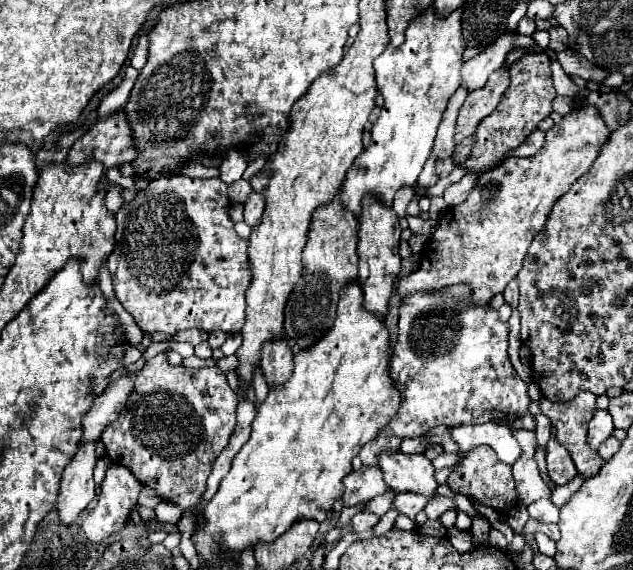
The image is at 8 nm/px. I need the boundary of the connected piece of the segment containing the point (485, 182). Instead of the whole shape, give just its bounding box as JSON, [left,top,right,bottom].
[398,105,612,305]

